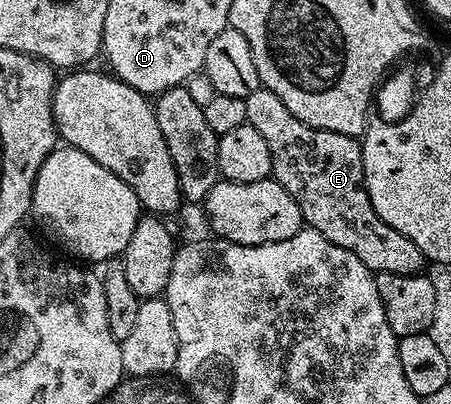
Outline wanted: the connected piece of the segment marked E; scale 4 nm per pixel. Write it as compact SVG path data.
M262 85L244 100L247 123L258 129L258 134L270 148L271 178L294 197L311 230L322 233L326 241L334 241L334 245L342 245L342 249L354 253L362 265L374 273L418 275L425 270L422 249L418 249L410 237L402 237L398 229L386 225L374 209L368 190L364 188L364 148L359 138L298 121L298 117L294 117L294 113L290 113L290 109Z

